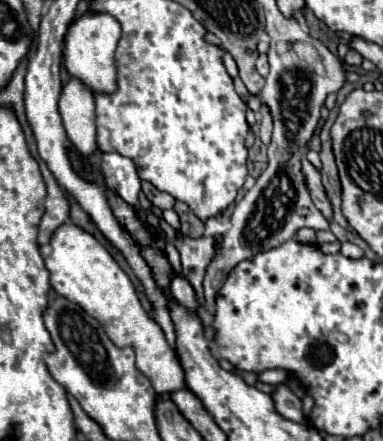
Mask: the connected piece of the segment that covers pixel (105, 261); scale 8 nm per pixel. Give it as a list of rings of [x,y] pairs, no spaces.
[[[67,220],[53,232],[49,246],[51,254],[45,258],[45,266],[51,272],[53,290],[93,316],[105,328],[115,346],[135,350],[137,368],[151,380],[151,386],[155,388],[156,404],[159,395],[185,388],[183,370],[175,358],[175,350],[165,340],[165,334],[155,318],[151,318],[141,306],[129,276],[119,268],[99,240]]]

